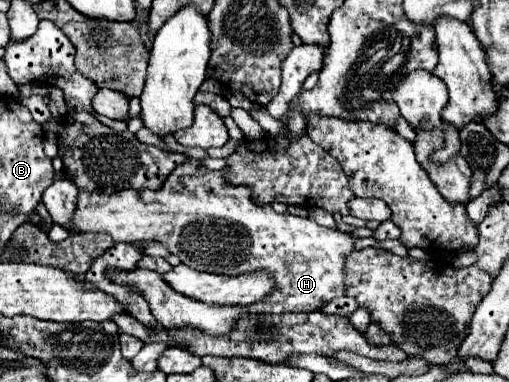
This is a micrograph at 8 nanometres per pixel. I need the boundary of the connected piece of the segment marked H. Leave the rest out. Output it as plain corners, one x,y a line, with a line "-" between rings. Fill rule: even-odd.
187,159
181,163
161,185
161,191
133,191
123,189
111,195
79,191
77,211
73,217
73,229
79,233
103,231
113,237
113,241
135,243
135,241
159,241
169,253
177,255
183,265
197,271
215,275
247,275
253,271
269,271
277,287
273,295
261,299
261,303
249,305
253,313
289,313
289,311
315,311
327,305
331,299
344,296
345,262
353,251
353,237
341,231
333,231
317,225
313,219
303,219
295,215
279,215
271,205
261,207
253,203
249,187
229,187
225,183
225,169
209,171
201,161

